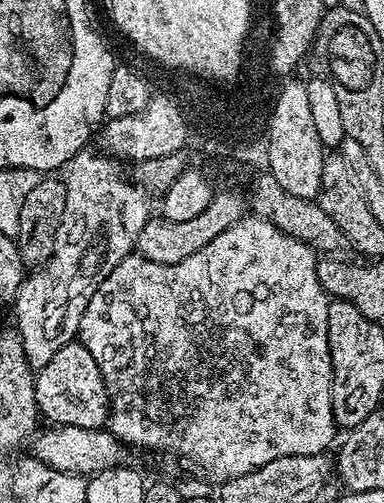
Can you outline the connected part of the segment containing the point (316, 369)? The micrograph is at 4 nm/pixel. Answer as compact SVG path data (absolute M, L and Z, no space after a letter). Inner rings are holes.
M257 215L241 217L232 223L232 227L220 231L220 235L216 235L216 239L212 239L206 247L200 247L196 255L188 255L188 259L180 263L161 265L141 255L125 257L114 268L112 275L108 275L104 283L96 287L96 295L88 299L88 308L84 311L84 319L80 319L77 335L77 340L88 347L88 351L92 351L92 359L96 359L96 367L100 367L100 375L106 384L106 394L110 400L109 432L127 447L135 445L138 449L175 453L178 457L190 459L192 464L210 473L215 483L231 481L233 477L264 467L264 463L272 463L272 459L326 453L329 445L335 444L336 426L330 394L332 359L328 347L328 298L320 287L317 266L318 257L309 245L280 231L269 219Z

